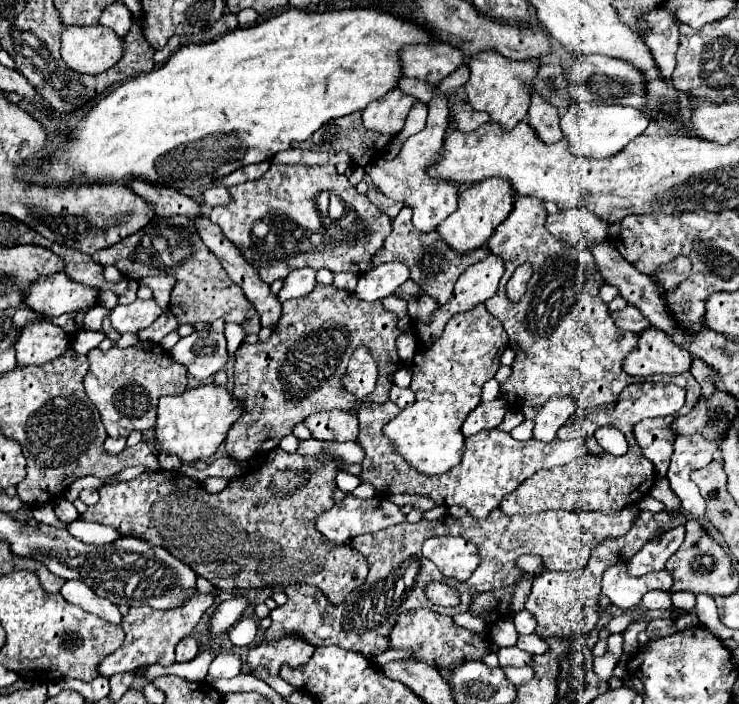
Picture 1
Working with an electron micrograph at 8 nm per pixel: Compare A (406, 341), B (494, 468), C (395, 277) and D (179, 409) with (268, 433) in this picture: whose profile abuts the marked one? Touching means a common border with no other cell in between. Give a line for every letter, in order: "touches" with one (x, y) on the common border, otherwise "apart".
A: touches (397, 350)
B: touches (375, 382)
C: touches (366, 300)
D: touches (236, 419)

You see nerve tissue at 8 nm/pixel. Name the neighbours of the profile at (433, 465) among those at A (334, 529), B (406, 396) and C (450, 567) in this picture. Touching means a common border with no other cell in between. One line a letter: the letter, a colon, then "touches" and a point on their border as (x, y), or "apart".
A: apart
B: touches (414, 398)
C: apart

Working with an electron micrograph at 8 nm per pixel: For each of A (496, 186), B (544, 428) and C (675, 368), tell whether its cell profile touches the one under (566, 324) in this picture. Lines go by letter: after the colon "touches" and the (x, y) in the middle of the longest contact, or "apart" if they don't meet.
A: touches (502, 221)
B: touches (559, 396)
C: touches (626, 357)

